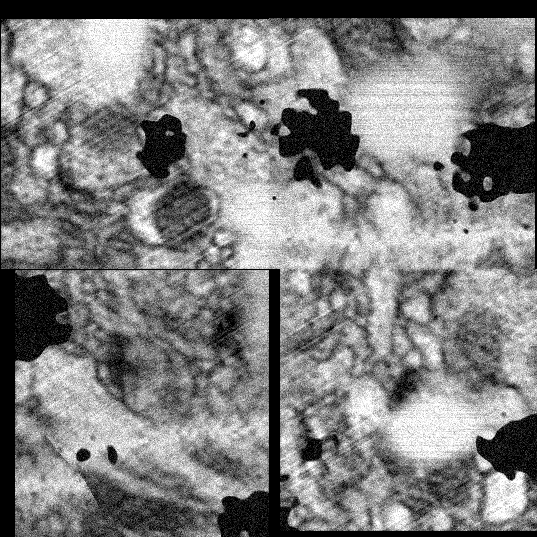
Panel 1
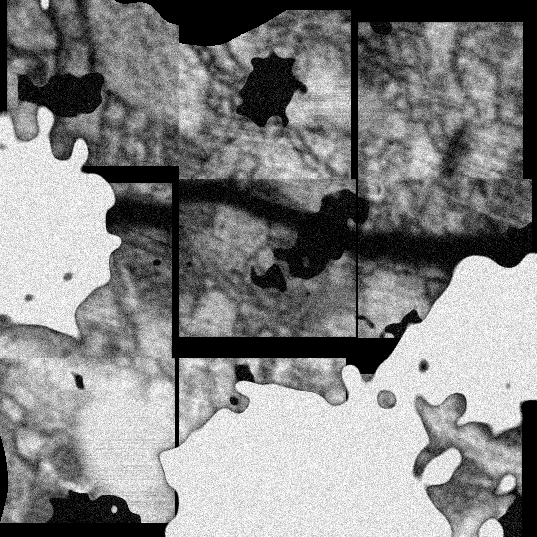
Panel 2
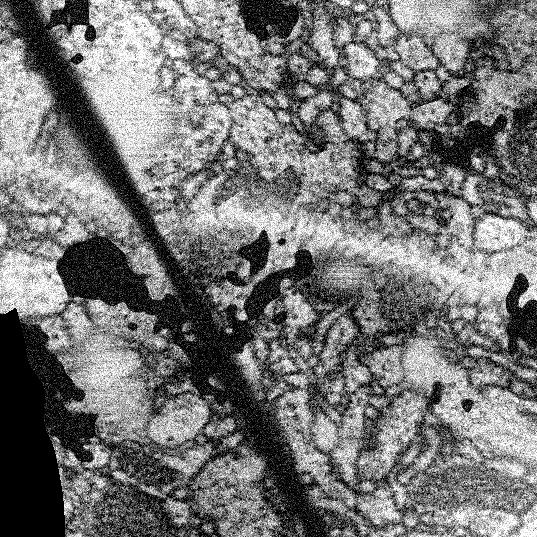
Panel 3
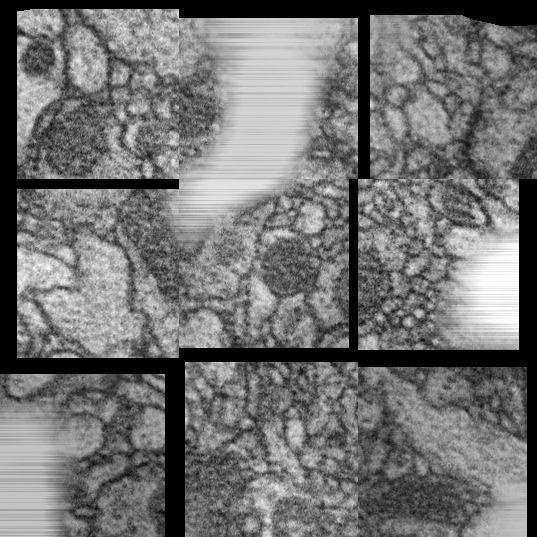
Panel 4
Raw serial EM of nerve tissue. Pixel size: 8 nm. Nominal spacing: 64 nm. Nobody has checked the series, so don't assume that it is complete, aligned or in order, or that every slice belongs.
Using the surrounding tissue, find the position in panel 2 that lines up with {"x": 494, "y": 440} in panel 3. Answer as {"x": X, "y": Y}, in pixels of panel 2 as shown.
{"x": 435, "y": 429}

